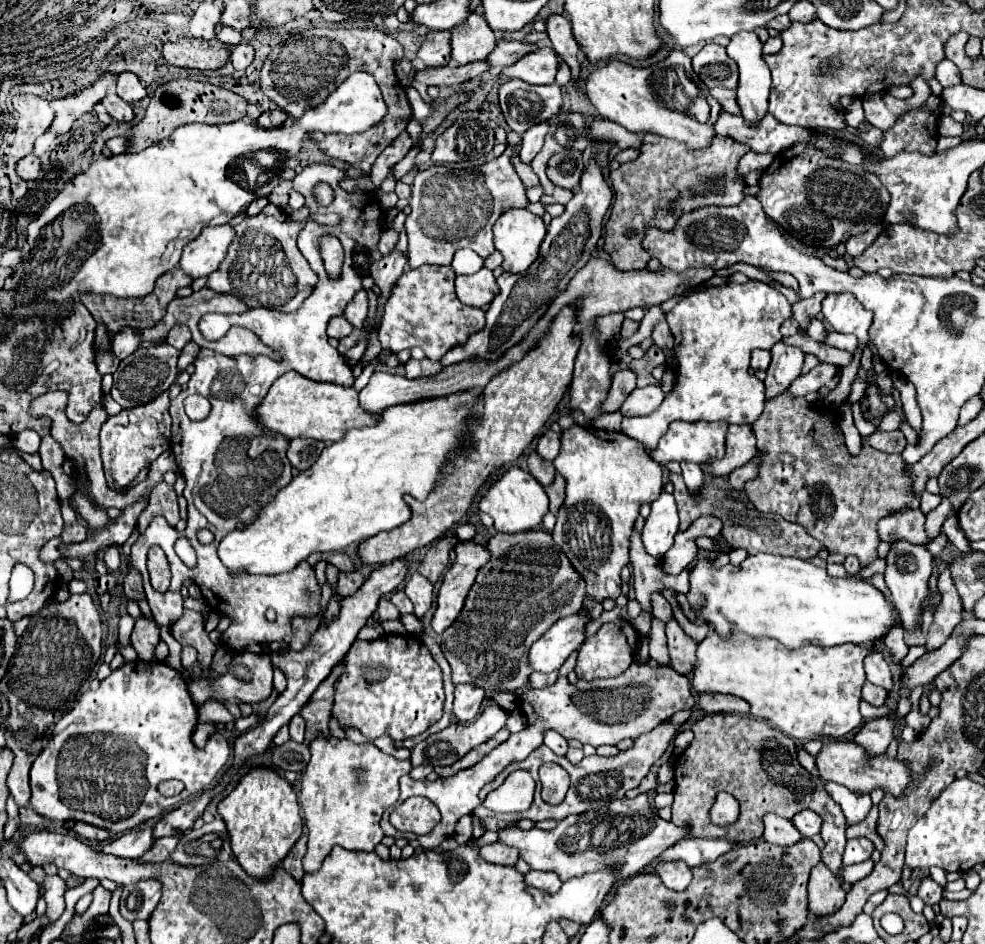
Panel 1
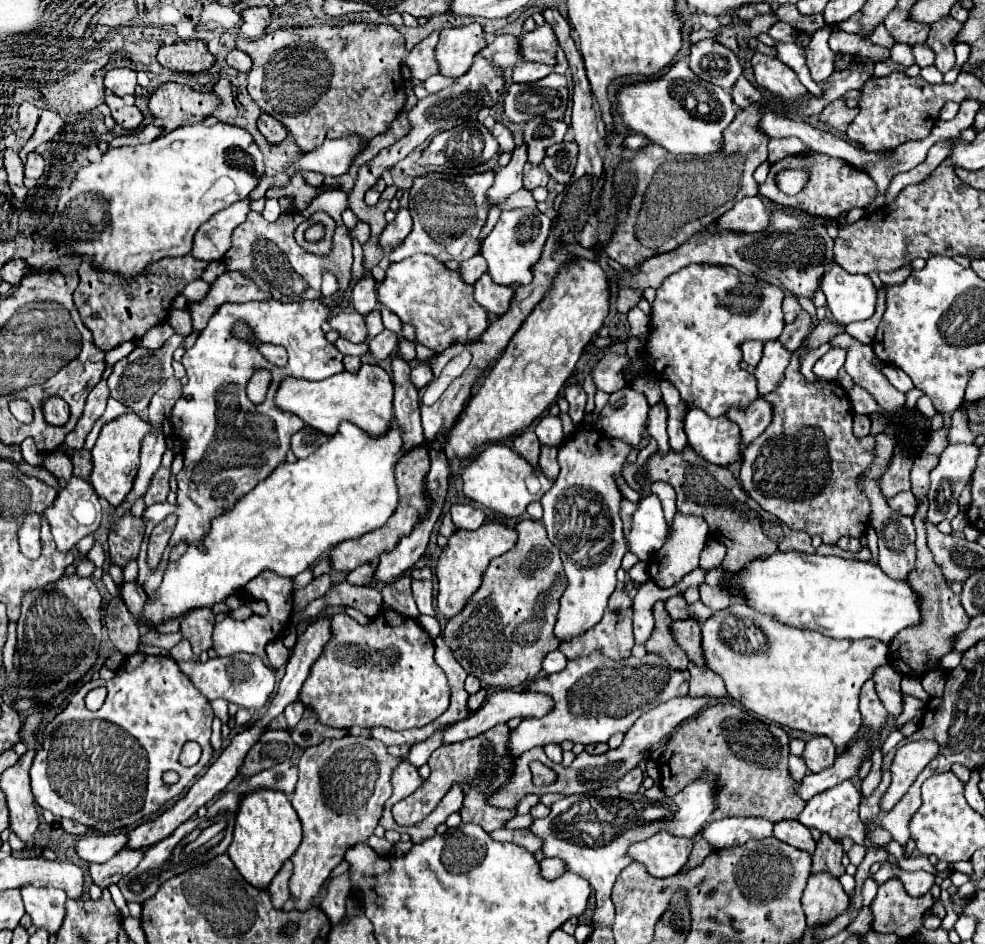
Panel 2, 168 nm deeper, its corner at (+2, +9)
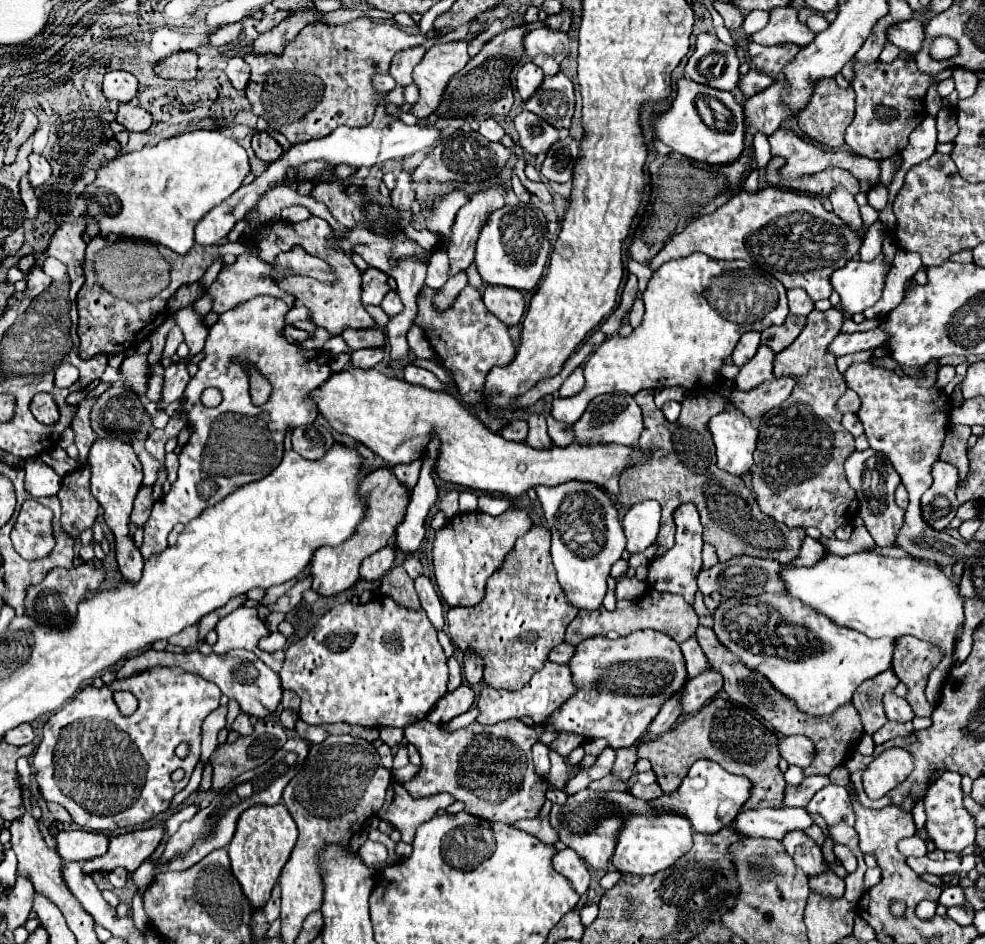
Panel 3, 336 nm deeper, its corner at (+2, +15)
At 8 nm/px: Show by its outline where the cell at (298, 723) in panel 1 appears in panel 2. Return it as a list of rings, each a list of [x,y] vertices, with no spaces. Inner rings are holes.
[[[294,701],[294,703],[290,703],[290,705],[286,707],[284,717],[286,717],[286,721],[288,721],[288,727],[290,727],[290,729],[292,729],[292,727],[296,727],[296,723],[302,719],[302,713],[304,713],[304,705],[302,705],[300,701]]]

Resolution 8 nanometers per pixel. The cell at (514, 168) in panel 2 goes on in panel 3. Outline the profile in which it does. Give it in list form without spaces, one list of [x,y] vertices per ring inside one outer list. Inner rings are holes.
[[[502,183],[498,187],[490,187],[484,191],[476,191],[458,215],[452,227],[450,245],[446,247],[450,257],[450,275],[468,269],[474,259],[476,237],[480,237],[480,229],[484,227],[488,215],[500,207],[504,207],[506,197],[510,193],[510,185]]]

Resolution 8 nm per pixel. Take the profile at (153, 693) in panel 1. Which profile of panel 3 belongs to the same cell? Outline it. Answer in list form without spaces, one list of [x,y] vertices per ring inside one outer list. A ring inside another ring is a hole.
[[[180,667],[146,669],[144,673],[134,673],[128,679],[116,679],[102,687],[86,685],[80,689],[80,693],[76,693],[76,697],[72,697],[72,701],[68,701],[68,705],[64,705],[64,709],[48,717],[44,725],[42,741],[32,759],[36,769],[36,783],[44,801],[62,805],[72,815],[76,825],[98,833],[134,827],[166,811],[178,789],[184,789],[188,785],[190,775],[200,761],[200,727],[202,721],[218,707],[220,697],[222,693],[218,685]],[[114,691],[136,693],[138,711],[130,717],[122,717],[112,699]],[[182,741],[190,743],[190,755],[186,759],[178,759],[174,753]],[[178,767],[186,773],[180,785],[170,779],[172,771]]]

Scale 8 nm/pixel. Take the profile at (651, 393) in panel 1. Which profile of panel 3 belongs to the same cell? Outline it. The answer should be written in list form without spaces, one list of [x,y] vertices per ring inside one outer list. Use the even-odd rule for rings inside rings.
[[[614,393],[614,395],[600,395],[594,399],[594,403],[588,405],[584,415],[574,423],[576,443],[594,445],[594,443],[618,443],[618,445],[638,445],[640,433],[644,429],[642,409],[634,401],[630,393]]]

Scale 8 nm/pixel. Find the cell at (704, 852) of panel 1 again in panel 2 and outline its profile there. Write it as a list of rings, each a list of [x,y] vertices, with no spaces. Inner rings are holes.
[[[728,817],[712,821],[702,831],[702,837],[708,839],[710,845],[724,849],[744,845],[750,839],[766,839],[772,835],[772,829],[774,823],[762,817]]]

